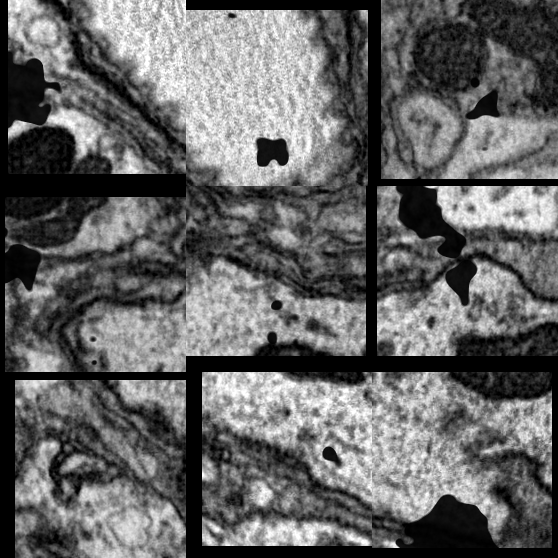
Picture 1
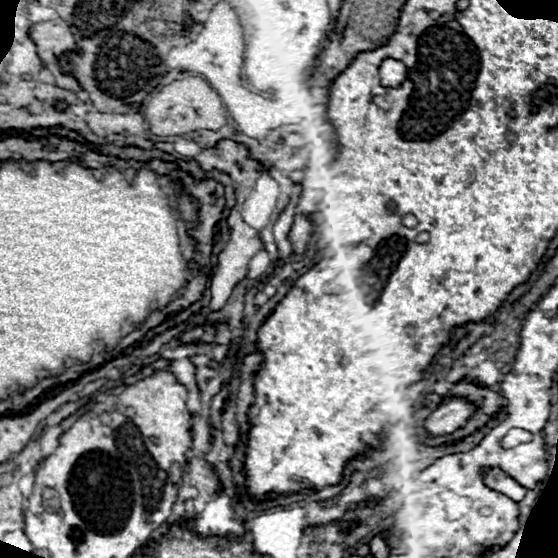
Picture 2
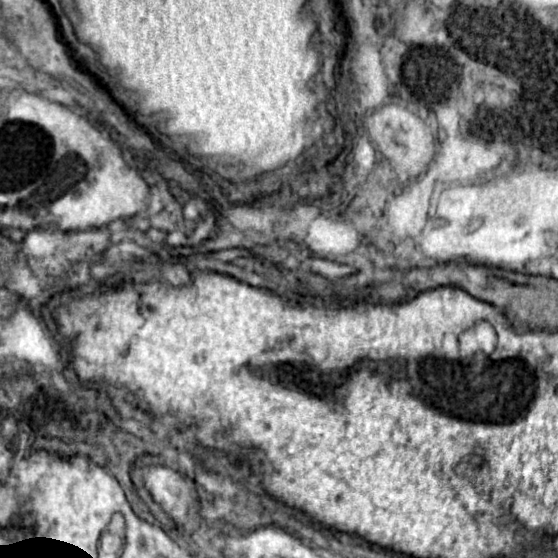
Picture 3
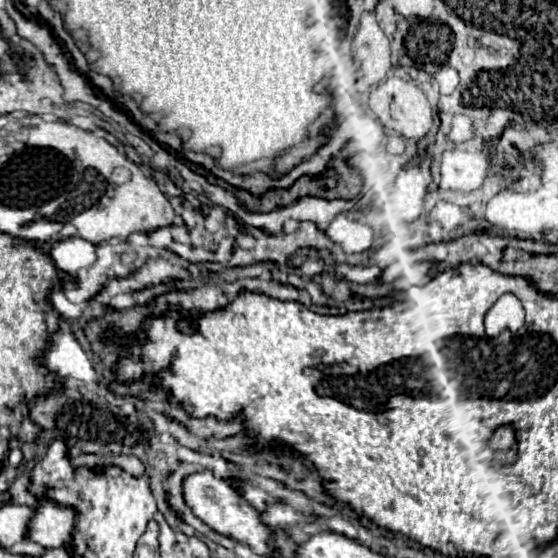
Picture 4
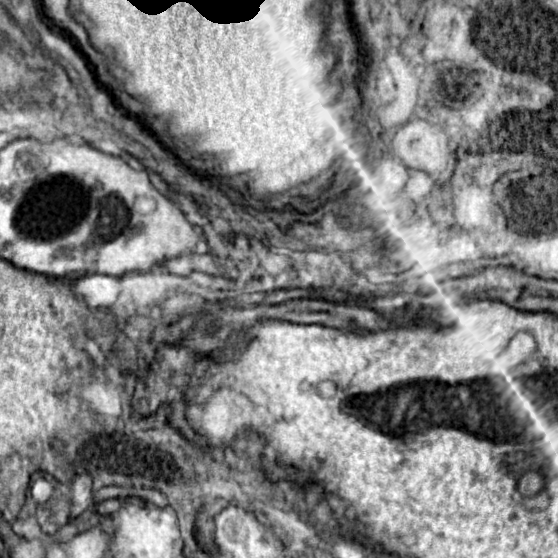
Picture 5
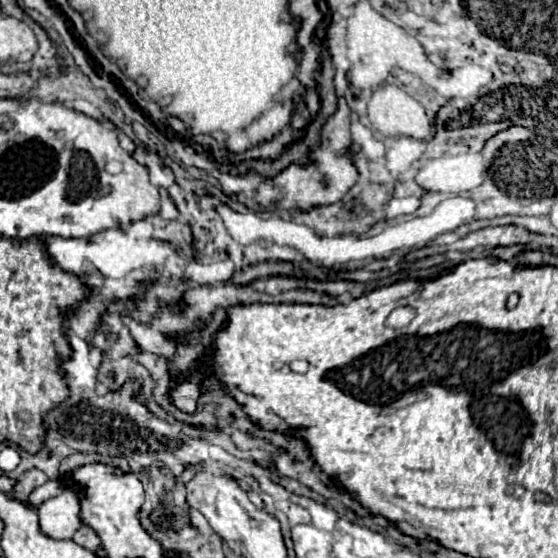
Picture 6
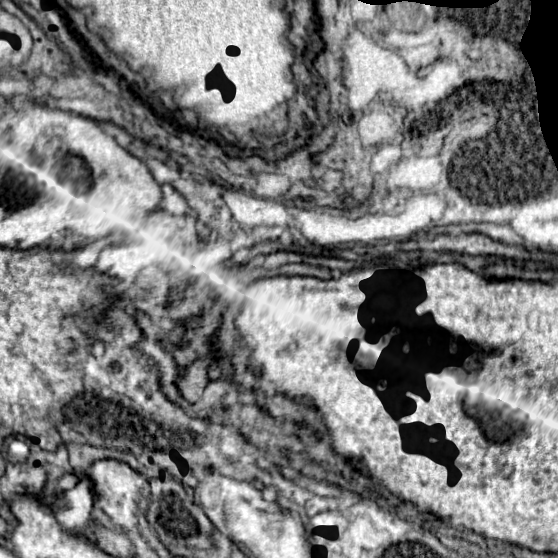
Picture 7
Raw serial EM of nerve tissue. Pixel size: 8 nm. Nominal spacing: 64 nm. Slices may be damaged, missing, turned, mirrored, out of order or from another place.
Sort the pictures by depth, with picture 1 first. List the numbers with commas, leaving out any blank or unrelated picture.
1, 2, 3, 4, 5, 6, 7

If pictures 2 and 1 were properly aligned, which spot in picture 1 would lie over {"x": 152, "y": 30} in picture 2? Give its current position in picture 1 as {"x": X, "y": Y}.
{"x": 489, "y": 70}

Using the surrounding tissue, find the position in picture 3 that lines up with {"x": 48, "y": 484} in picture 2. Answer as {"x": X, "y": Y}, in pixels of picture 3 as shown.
{"x": 7, "y": 104}

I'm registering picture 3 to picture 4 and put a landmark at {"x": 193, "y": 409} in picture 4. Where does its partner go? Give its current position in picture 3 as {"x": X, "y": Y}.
{"x": 154, "y": 396}

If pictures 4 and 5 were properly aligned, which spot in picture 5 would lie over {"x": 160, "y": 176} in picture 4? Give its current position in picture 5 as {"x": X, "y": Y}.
{"x": 185, "y": 204}

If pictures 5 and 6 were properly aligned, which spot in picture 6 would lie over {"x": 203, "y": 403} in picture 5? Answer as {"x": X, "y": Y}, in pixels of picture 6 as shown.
{"x": 171, "y": 382}

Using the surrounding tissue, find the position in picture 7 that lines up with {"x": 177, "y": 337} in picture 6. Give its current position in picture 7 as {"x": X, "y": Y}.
{"x": 187, "y": 321}

